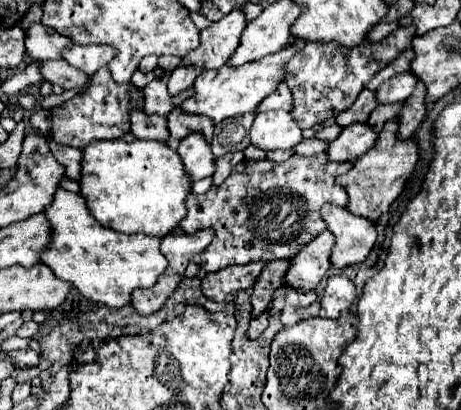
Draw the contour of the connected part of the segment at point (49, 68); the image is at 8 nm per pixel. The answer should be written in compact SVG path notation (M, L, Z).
M63 59L41 61L41 75L45 81L49 81L53 85L61 85L63 89L79 87L81 91L85 91L89 85L89 77L85 73L81 73L79 69L67 65Z

